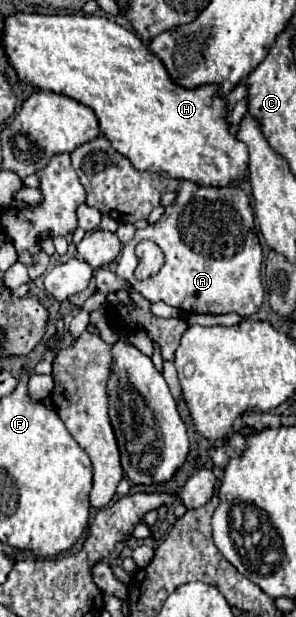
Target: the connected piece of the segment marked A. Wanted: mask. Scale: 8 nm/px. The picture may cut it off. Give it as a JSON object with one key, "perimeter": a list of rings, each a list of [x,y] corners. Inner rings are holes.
{"perimeter":[[[181,181],[177,199],[165,209],[163,217],[147,229],[139,229],[135,237],[123,245],[115,273],[131,281],[133,289],[149,301],[165,301],[187,313],[239,313],[249,317],[257,313],[263,303],[263,253],[253,227],[253,209],[243,189],[235,185],[215,189]],[[141,241],[153,241],[161,247],[165,263],[149,279],[137,281],[133,277],[139,265],[135,247]]]}

